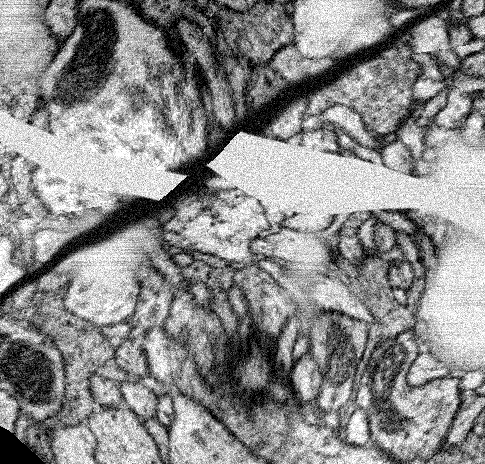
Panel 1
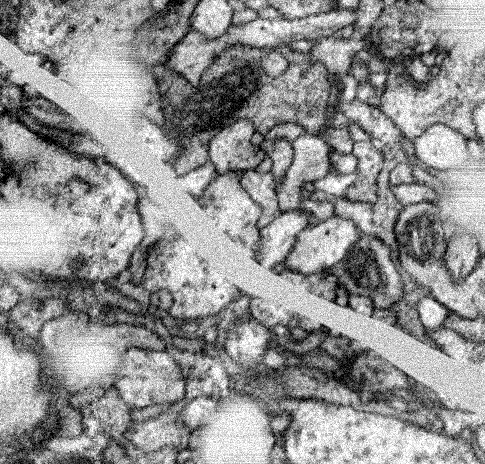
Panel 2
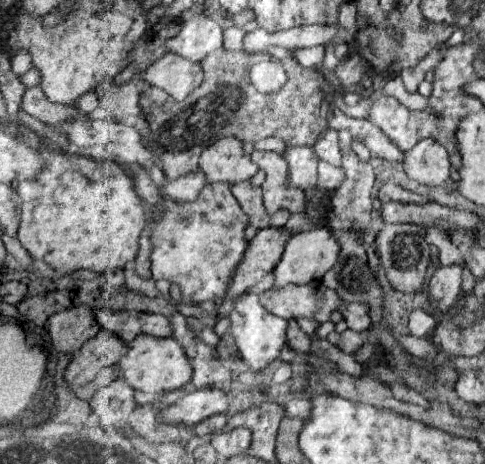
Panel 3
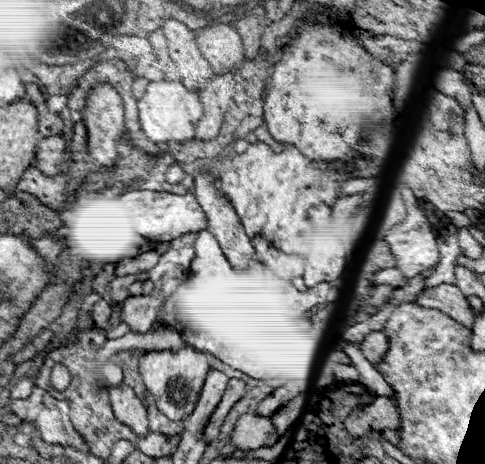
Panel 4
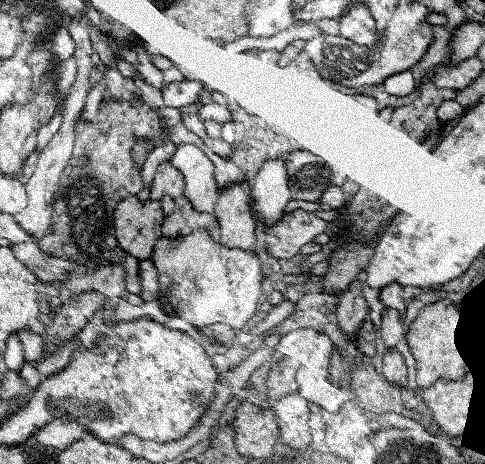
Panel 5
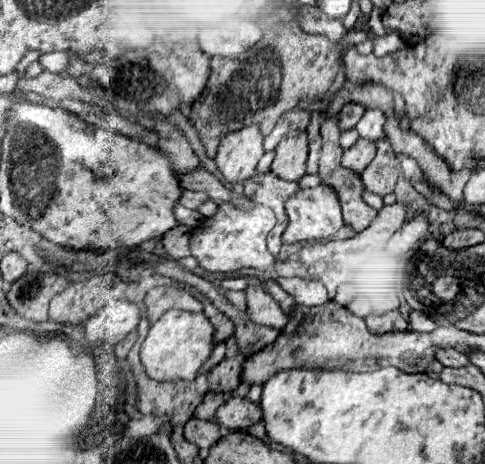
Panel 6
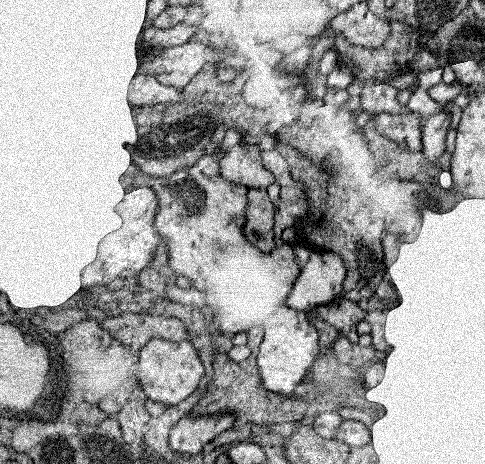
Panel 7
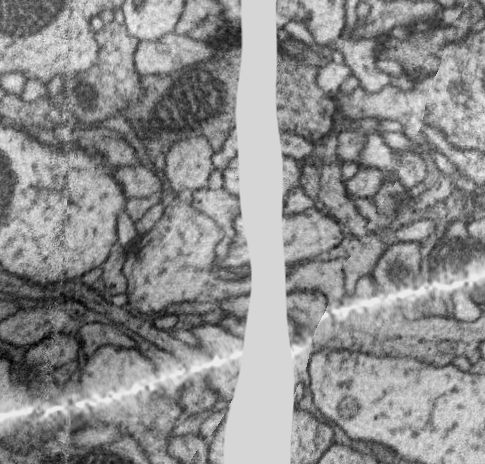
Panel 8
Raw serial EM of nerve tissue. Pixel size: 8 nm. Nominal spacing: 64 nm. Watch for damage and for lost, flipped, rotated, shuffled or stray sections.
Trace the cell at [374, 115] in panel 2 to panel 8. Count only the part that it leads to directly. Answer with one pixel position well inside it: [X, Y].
[350, 142]

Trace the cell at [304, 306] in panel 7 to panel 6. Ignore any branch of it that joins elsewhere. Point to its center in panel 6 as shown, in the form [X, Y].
[414, 231]

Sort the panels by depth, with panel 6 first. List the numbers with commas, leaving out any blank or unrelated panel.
6, 8, 1, 5, 2, 3, 4, 7

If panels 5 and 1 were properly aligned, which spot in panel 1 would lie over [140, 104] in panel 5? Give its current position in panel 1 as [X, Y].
[393, 122]

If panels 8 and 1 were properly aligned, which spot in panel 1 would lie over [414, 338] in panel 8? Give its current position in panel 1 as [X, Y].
[301, 445]

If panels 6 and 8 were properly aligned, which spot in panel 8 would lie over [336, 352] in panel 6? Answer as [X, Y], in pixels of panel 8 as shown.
[375, 331]

